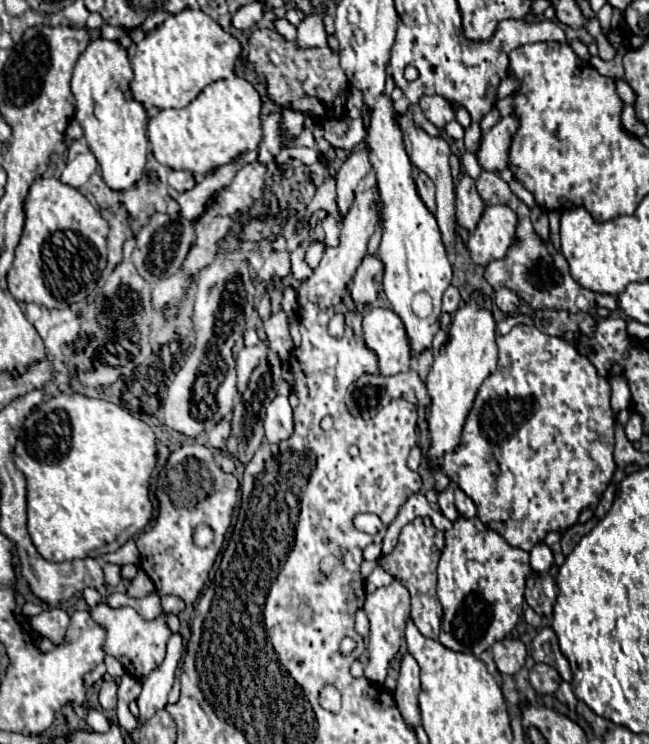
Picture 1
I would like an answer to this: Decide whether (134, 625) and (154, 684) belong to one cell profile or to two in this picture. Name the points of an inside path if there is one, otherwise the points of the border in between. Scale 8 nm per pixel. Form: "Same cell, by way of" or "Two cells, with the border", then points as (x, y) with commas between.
Two cells, with the border (141, 681), (145, 680), (146, 676), (149, 676), (150, 672), (153, 672), (164, 661), (167, 650), (167, 643), (170, 639), (171, 634)

